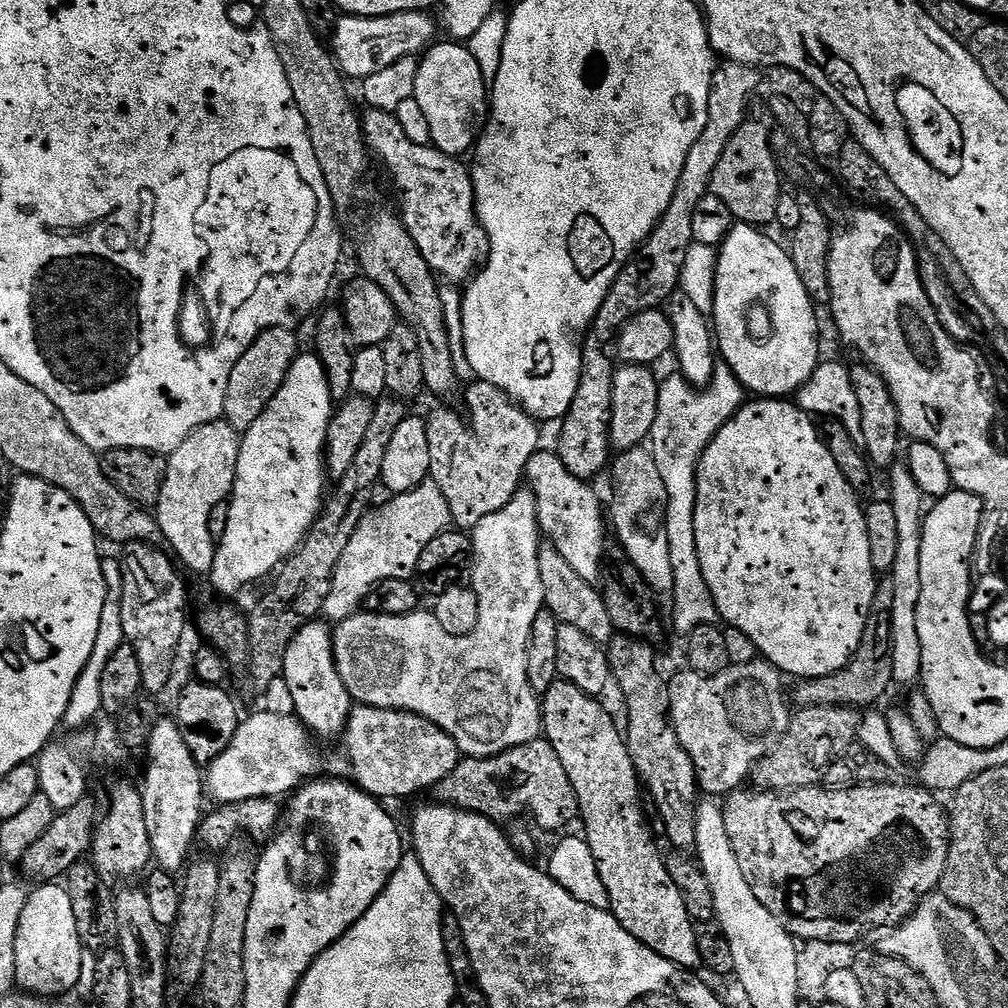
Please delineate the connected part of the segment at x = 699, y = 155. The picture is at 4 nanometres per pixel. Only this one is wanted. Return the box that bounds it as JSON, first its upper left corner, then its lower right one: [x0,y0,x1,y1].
[558,60,762,482]

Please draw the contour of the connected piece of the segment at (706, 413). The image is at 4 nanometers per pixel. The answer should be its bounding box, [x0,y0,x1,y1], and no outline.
[652,362,746,466]

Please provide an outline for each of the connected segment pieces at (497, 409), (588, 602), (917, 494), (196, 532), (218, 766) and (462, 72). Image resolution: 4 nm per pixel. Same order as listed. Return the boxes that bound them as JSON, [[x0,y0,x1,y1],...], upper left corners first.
[[426,380,542,530],[538,542,617,646],[890,462,926,685],[154,418,241,574],[206,710,320,806],[414,43,490,158]]

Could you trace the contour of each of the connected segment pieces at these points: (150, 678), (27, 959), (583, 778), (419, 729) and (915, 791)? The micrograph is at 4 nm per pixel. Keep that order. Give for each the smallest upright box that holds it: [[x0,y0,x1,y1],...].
[[120,542,188,698],[14,882,84,997],[542,679,701,970],[342,707,462,798],[723,782,950,946]]

